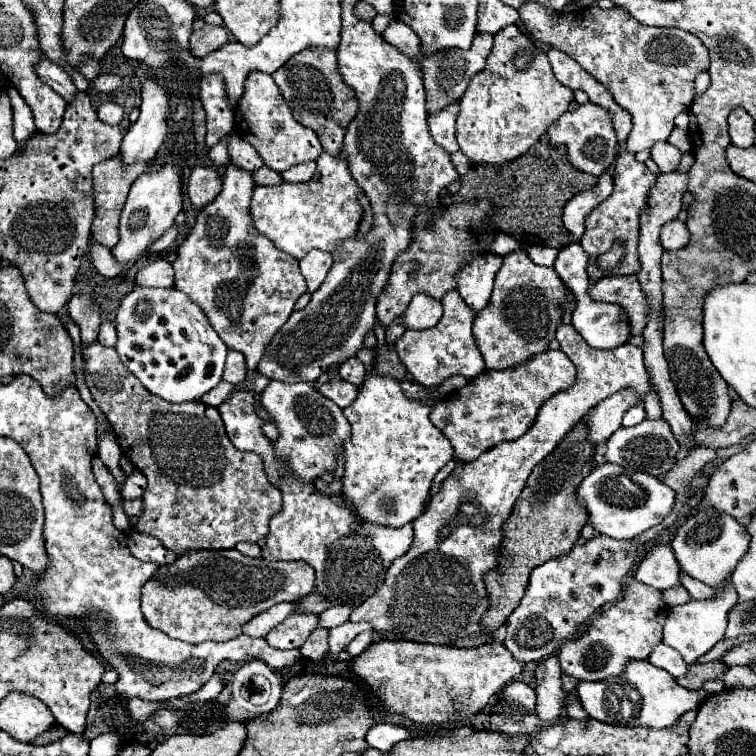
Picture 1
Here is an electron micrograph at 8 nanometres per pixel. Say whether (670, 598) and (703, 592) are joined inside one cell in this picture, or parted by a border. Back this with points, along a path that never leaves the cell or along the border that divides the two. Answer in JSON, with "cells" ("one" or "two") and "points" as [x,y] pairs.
{"cells":"two","points":[[682,585],[687,589],[687,592],[689,592],[689,594],[691,595],[691,600]]}

